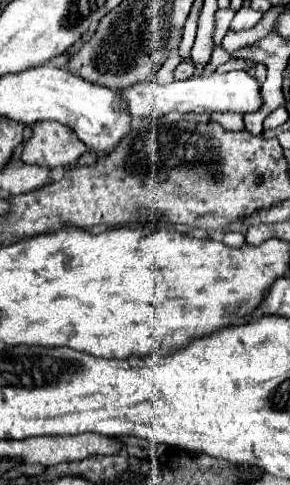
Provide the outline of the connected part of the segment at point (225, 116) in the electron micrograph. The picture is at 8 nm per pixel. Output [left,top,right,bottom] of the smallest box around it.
[211,113,245,131]

